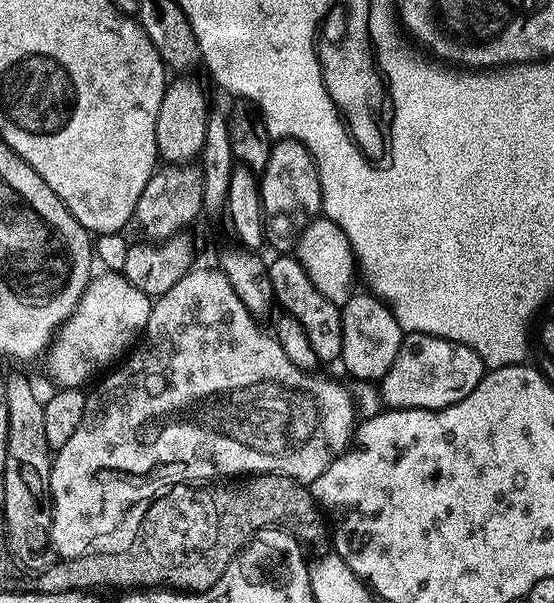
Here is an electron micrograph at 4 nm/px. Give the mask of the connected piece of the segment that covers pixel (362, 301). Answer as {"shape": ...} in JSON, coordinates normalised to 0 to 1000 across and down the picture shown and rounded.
{"shape":[[[646,484],[616,512],[619,582],[614,597],[623,599],[623,612],[634,624],[646,625],[652,632],[681,635],[699,622],[706,602],[713,602],[727,549],[709,527],[708,511],[690,494],[659,486]]]}

